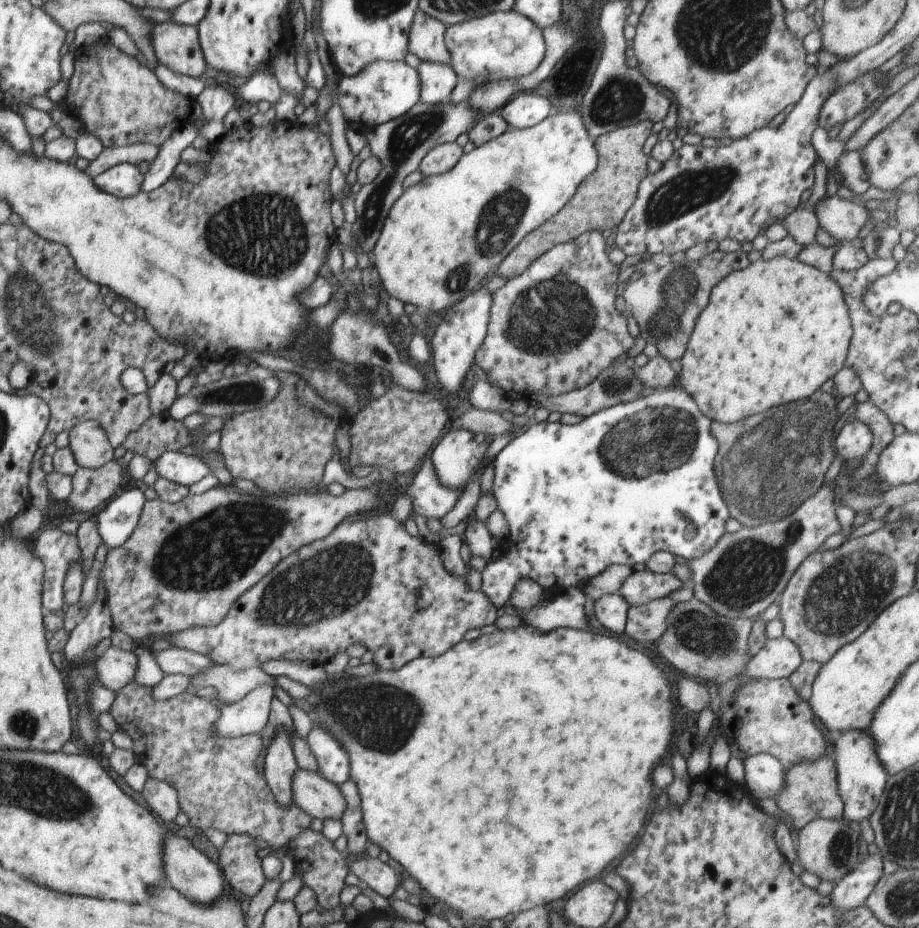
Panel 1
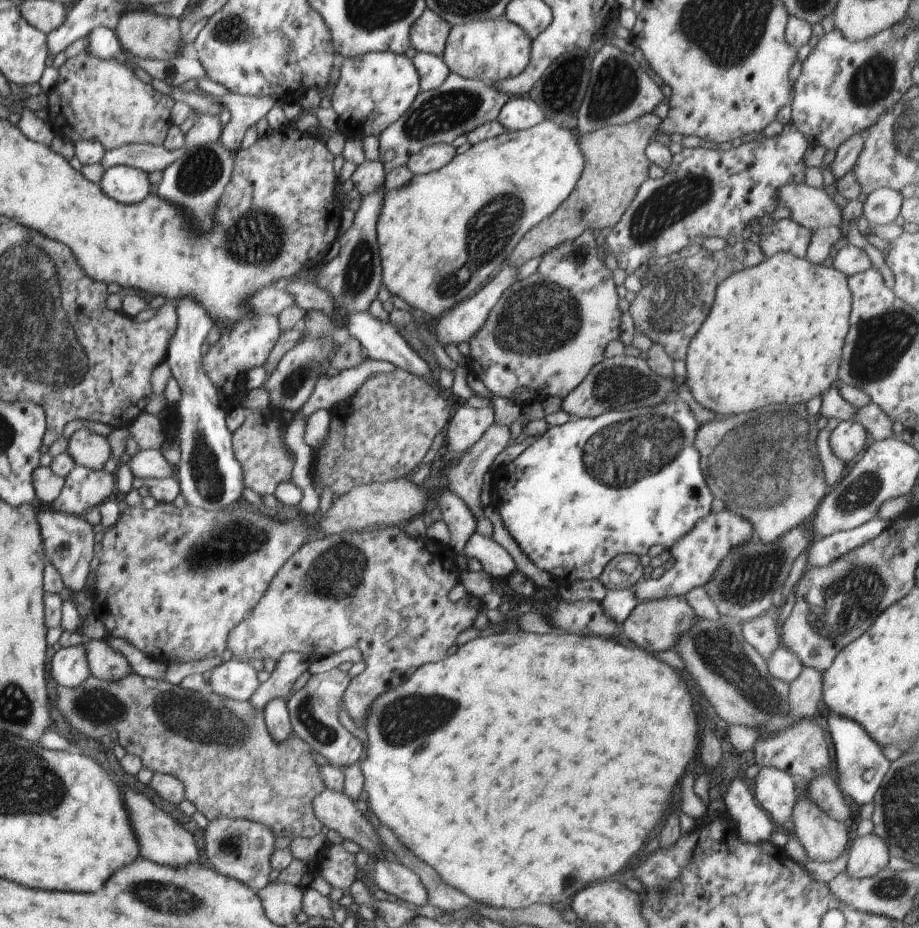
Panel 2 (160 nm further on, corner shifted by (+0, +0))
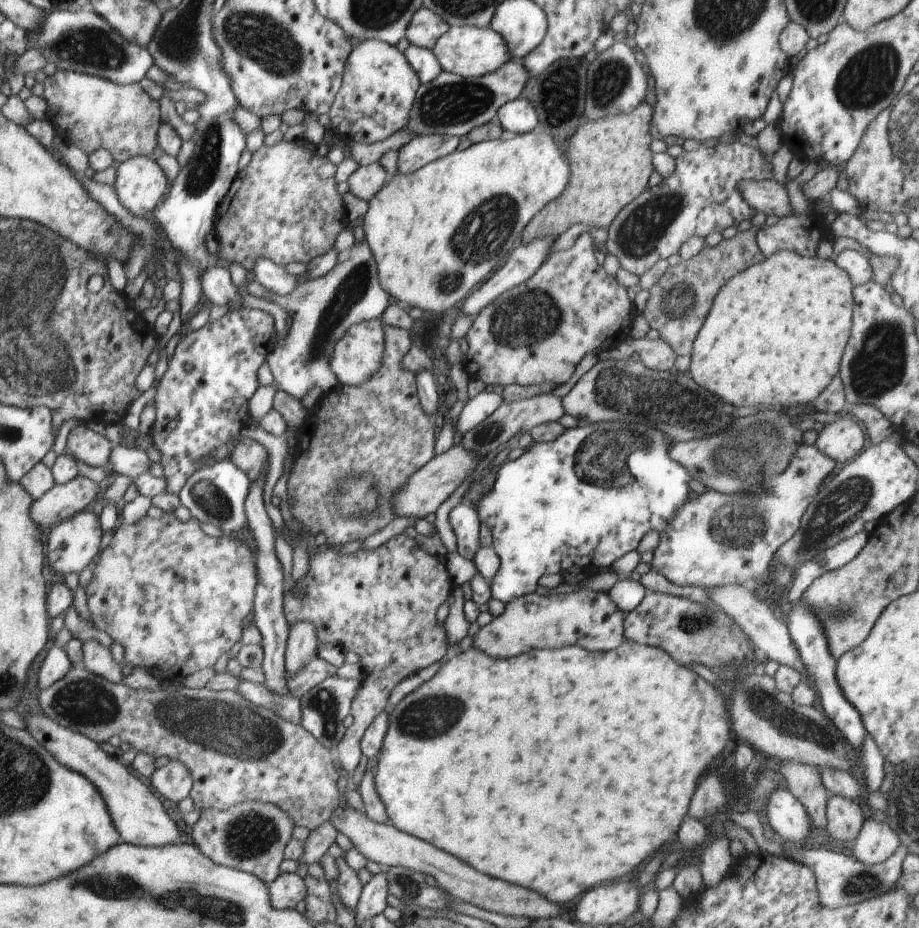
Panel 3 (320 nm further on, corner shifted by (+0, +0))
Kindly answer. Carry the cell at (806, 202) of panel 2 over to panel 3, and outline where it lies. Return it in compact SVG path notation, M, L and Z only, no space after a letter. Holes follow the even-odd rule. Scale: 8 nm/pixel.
M742 179L735 186L744 202L756 213L784 217L791 215L786 186L776 179Z

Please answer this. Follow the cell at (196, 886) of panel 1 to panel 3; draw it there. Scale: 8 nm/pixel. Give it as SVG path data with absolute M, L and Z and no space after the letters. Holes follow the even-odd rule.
M26 713L22 718L28 734L31 734L40 746L62 766L84 775L99 790L122 841L145 847L163 847L170 843L180 843L187 838L182 831L178 831L176 822L168 816L164 804L152 793L149 786L132 774L121 759L104 752L98 742L58 724L44 713Z

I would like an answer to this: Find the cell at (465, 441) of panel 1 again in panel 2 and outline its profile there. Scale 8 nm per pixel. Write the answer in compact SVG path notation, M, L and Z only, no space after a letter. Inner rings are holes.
M486 405L480 408L461 406L449 420L446 430L444 451L458 453L468 450L481 436L484 431L495 422L495 410Z

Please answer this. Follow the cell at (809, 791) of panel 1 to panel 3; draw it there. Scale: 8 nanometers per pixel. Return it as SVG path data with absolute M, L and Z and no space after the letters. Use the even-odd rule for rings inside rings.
M831 796L827 802L826 835L834 843L854 844L863 825L863 810L843 796Z

